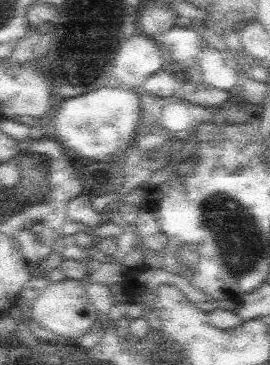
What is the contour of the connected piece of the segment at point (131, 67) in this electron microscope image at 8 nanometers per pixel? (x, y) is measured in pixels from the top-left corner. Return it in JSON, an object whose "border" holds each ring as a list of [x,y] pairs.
{"border":[[[138,34],[126,40],[116,55],[116,64],[112,74],[120,80],[122,86],[142,88],[142,84],[154,76],[162,67],[163,49],[148,35]]]}

